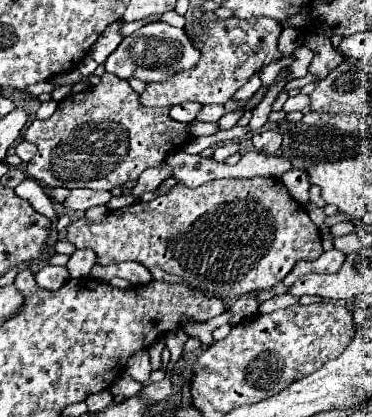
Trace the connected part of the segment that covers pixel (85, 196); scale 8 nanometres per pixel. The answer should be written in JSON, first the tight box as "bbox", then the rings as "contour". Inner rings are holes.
{"bbox":[63,189,109,209],"contour":[[[71,189],[69,197],[63,201],[69,209],[91,209],[97,205],[105,205],[109,201],[109,191],[91,191],[91,189]]]}

